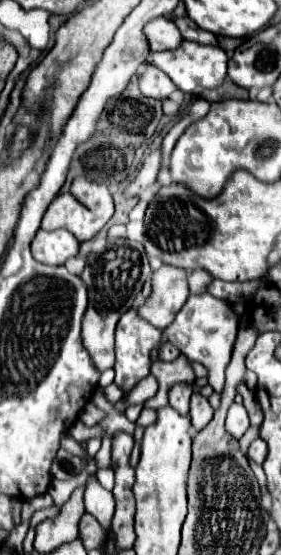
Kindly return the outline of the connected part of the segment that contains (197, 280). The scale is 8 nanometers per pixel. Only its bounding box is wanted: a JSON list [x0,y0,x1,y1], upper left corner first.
[188,269,212,293]

